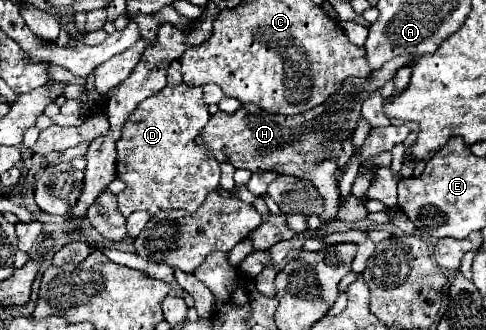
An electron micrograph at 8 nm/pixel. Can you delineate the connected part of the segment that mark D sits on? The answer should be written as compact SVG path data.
M173 62L169 66L167 86L143 100L123 126L123 136L117 142L117 178L127 182L125 192L117 196L123 216L135 210L151 214L161 210L197 212L205 196L219 186L219 164L209 156L207 148L195 144L197 134L209 122L203 88L181 84L179 62Z

